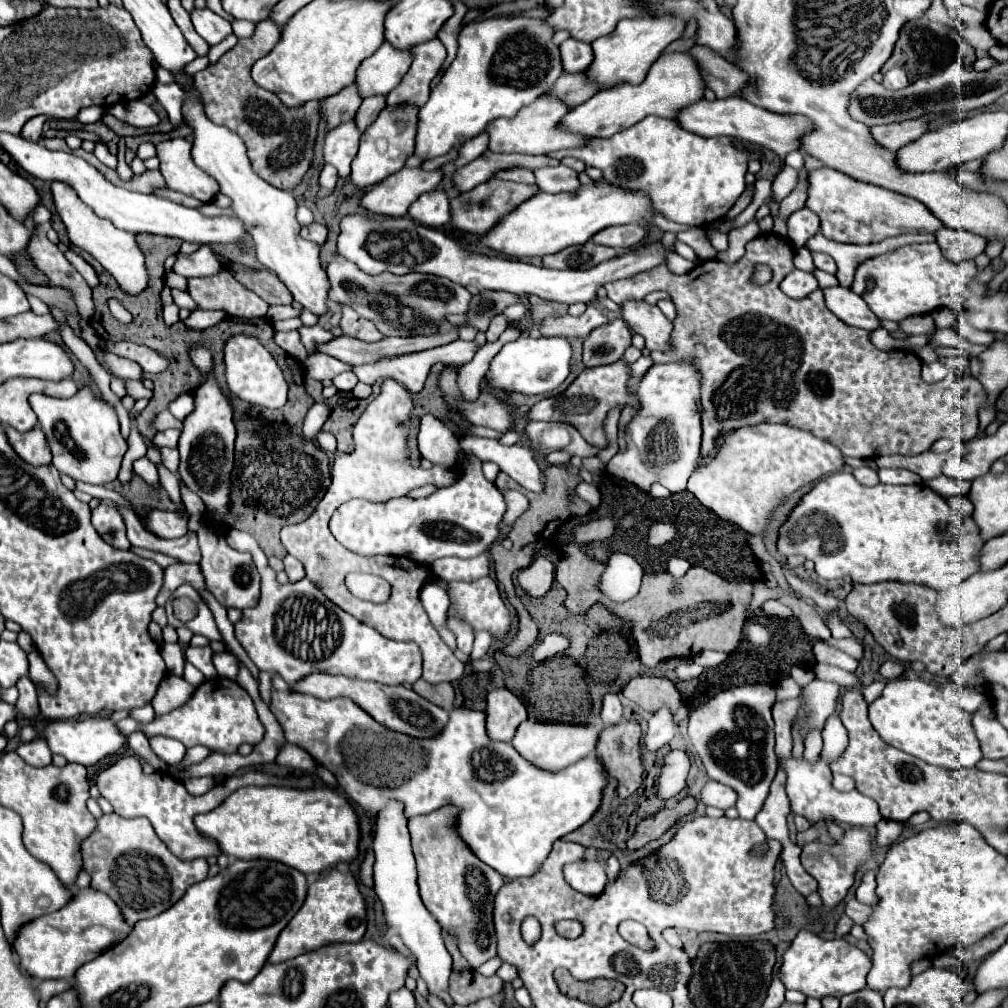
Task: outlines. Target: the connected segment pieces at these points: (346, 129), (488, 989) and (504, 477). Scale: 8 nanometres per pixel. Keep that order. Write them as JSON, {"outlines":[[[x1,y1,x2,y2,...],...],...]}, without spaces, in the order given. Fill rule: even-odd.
{"outlines":[[[353,121,341,123,325,137,323,159,325,163,337,167,339,179,349,177,351,161,357,155,357,147,359,147,359,131,355,129]],[[469,969,461,975,457,975,457,973,451,975,447,993,451,995,451,999,457,1005,467,1005,481,997,497,995,501,991,501,987,503,987,503,981,497,975,481,977,479,973,475,973,475,969]],[[499,473,499,475,497,475,497,479,495,479,495,487,497,487,501,493,505,493,505,491,509,491,509,489,523,491,523,487,519,487,507,473]]]}

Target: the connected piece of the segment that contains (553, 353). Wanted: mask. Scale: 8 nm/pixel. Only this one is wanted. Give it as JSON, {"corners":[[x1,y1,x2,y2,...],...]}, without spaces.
{"corners":[[523,335,513,343,505,343,501,351,491,359,485,373,487,389,501,389,507,393,543,395,557,389,569,375,571,345,565,337,529,337]]}

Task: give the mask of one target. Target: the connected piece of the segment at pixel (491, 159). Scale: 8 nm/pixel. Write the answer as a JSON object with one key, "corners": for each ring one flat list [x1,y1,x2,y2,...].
{"corners":[[485,151,479,159,469,163,467,167,461,167,455,175,455,187,459,193,469,191,471,187,477,187,483,181,489,181,497,171,513,169,513,167,525,167,525,169,541,169,541,167,555,167,559,165,557,159,549,155,499,155,493,151]]}

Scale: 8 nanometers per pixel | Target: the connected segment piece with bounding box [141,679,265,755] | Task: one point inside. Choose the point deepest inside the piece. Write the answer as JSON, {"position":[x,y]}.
{"position":[221,716]}

